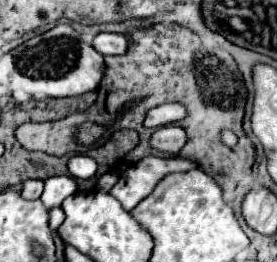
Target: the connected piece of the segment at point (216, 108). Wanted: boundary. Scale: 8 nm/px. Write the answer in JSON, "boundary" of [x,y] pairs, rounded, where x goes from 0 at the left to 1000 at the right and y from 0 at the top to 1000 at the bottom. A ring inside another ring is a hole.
{"boundary":[[[556,92],[520,115],[477,115],[455,130],[462,137],[462,191],[440,214],[383,214],[383,267],[368,290],[368,313],[354,328],[354,382],[303,427],[253,435],[209,466],[94,466],[58,496],[65,542],[94,573],[144,573],[159,588],[253,588],[253,580],[296,580],[303,565],[267,542],[267,489],[296,466],[347,466],[347,473],[390,473],[397,496],[412,489],[412,450],[426,435],[426,412],[448,405],[455,389],[505,382],[505,397],[484,412],[484,469],[469,447],[440,447],[426,462],[426,492],[469,489],[498,504],[505,542],[484,573],[469,573],[448,595],[448,618],[484,626],[498,603],[527,595],[585,595],[585,580],[549,580],[534,557],[534,527],[549,496],[520,489],[520,443],[556,405],[599,397],[599,389],[650,389],[671,405],[671,450],[635,466],[671,496],[671,550],[643,580],[643,595],[679,603],[715,626],[715,641],[736,664],[758,664],[773,695],[801,718],[801,733],[823,748],[866,687],[881,687],[903,664],[910,618],[917,618],[917,573],[895,550],[888,565],[881,542],[895,527],[874,504],[874,435],[881,435],[881,397],[888,397],[888,336],[874,282],[845,252],[845,237],[823,221],[809,191],[765,191],[751,198],[722,137],[671,99],[650,92]],[[801,489],[830,489],[859,527],[866,550],[838,573],[794,550],[787,511]]]}

